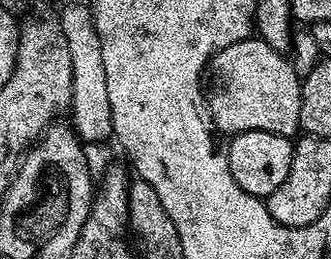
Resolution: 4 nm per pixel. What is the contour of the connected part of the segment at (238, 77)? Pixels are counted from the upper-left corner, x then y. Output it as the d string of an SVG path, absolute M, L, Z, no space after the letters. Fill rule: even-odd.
M258 36L229 43L213 58L219 86L209 93L209 108L214 128L220 134L245 131L269 131L273 135L294 138L300 132L301 78L284 54L273 51Z

